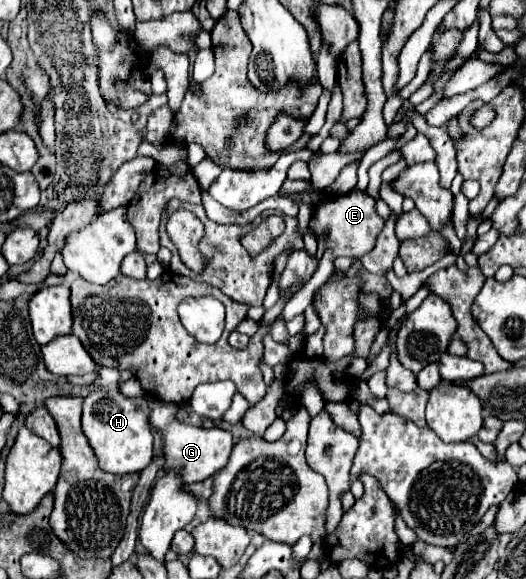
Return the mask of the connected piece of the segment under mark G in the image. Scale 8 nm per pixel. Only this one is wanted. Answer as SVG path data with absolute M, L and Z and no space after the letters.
M156 401L154 403L154 413L150 417L150 425L160 433L162 437L162 455L164 455L164 471L178 471L182 481L194 483L194 481L204 481L218 473L230 457L232 451L232 433L212 427L196 427L196 425L186 425L176 419L176 403L164 403Z

